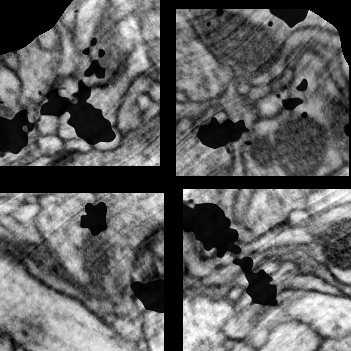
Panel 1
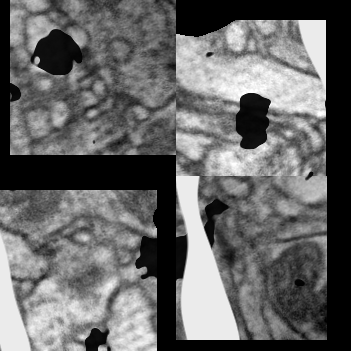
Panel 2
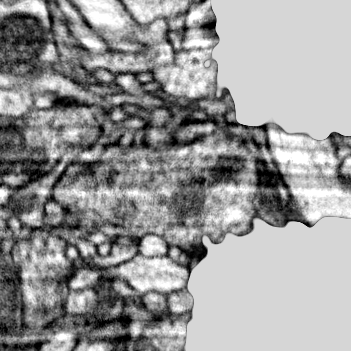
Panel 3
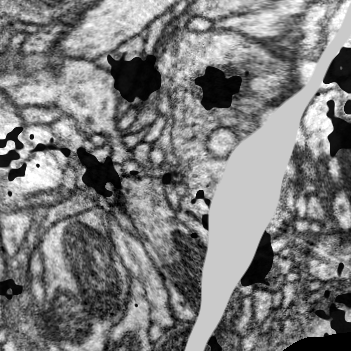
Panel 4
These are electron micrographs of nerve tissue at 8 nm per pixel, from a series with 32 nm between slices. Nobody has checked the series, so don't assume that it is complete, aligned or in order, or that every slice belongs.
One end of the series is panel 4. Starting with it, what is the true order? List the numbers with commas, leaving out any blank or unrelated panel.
4, 2, 3, 1

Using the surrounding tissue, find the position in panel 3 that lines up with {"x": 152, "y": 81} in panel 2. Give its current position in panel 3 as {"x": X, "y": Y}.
{"x": 81, "y": 190}

